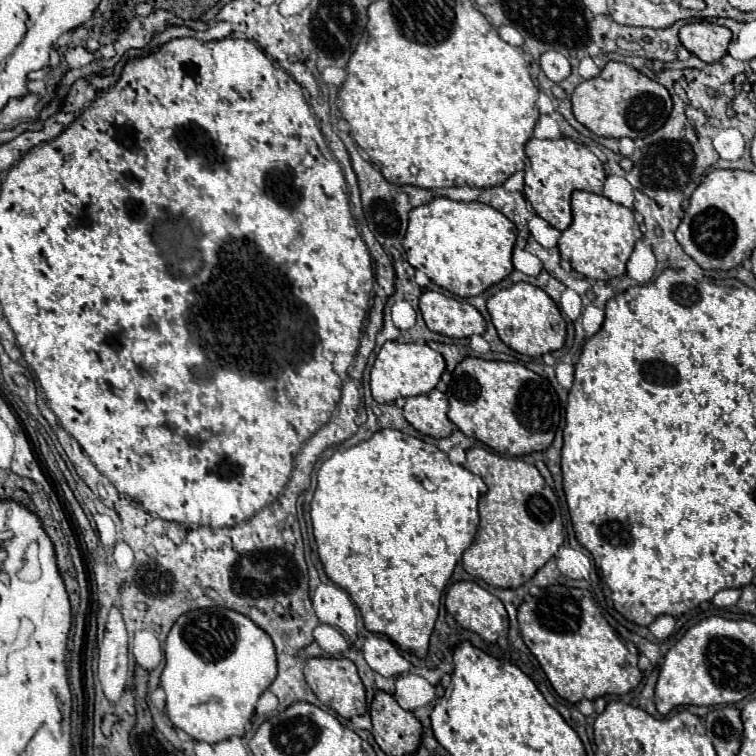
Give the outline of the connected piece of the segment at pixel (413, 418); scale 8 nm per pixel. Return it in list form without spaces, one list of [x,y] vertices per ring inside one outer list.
[[[431,390],[421,396],[405,398],[405,420],[421,434],[431,438],[447,438],[453,432],[453,424],[447,418],[449,402],[439,390]]]

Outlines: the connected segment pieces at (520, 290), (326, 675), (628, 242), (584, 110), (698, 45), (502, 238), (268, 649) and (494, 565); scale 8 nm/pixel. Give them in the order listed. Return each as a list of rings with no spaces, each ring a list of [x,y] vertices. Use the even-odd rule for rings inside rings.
[[[517,282],[509,288],[503,288],[487,300],[487,310],[501,342],[519,354],[541,356],[545,352],[559,350],[565,342],[565,320],[561,312],[551,296],[537,286]]]
[[[307,658],[305,660],[305,682],[327,708],[335,710],[343,718],[352,718],[351,721],[356,728],[372,730],[371,718],[369,714],[365,714],[367,712],[365,688],[351,660],[347,658]]]
[[[575,190],[571,196],[573,208],[573,222],[567,230],[561,232],[559,238],[559,254],[561,258],[569,260],[571,268],[587,278],[607,282],[613,276],[625,274],[625,264],[643,232],[633,218],[633,210],[611,202],[609,198],[593,192]]]
[[[607,62],[603,72],[591,80],[583,80],[573,92],[573,114],[591,132],[605,138],[641,138],[657,132],[669,118],[671,96],[659,82],[647,78],[633,66],[621,62]]]
[[[691,22],[679,30],[681,44],[703,62],[717,62],[727,54],[731,30],[711,22]]]
[[[433,198],[429,204],[417,206],[409,212],[409,228],[403,238],[403,248],[407,252],[407,262],[425,272],[437,286],[449,290],[459,298],[469,298],[485,292],[489,286],[507,278],[513,270],[511,252],[517,240],[515,224],[505,218],[495,208],[483,202],[455,202],[449,198]]]
[[[227,608],[191,610],[173,624],[165,642],[165,668],[161,674],[161,688],[167,694],[165,710],[177,730],[183,730],[193,740],[221,742],[231,736],[243,736],[245,724],[255,712],[259,696],[269,688],[277,676],[277,656],[269,634],[255,626],[247,616]]]
[[[469,448],[465,468],[483,478],[487,492],[479,498],[481,522],[473,544],[463,552],[463,568],[489,586],[519,588],[531,580],[563,544],[557,496],[539,470],[519,458],[503,458],[485,448]]]

